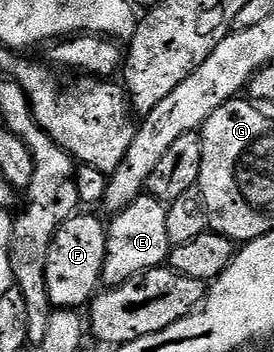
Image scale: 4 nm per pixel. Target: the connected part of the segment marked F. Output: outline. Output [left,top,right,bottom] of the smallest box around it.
[45,213,107,309]

